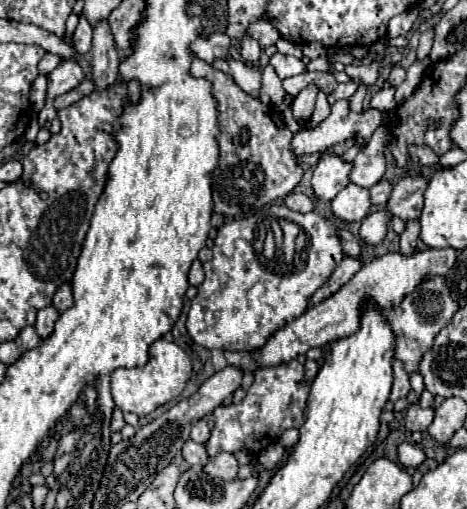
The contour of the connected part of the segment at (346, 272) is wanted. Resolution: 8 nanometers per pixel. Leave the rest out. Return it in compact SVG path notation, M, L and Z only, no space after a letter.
M345 257L345 259L337 265L337 269L335 269L335 273L329 277L329 281L311 297L309 309L315 307L317 303L325 301L325 299L331 297L333 293L337 293L359 269L361 269L361 261L359 261L359 259L355 259L355 257Z

